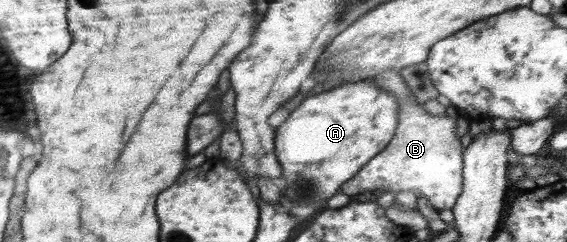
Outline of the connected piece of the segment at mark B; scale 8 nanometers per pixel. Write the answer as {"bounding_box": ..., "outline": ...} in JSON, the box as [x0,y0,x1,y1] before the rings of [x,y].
{"bounding_box":[339,69,463,210],"outline":[[[387,69],[375,75],[374,84],[380,89],[392,92],[398,102],[398,123],[394,138],[382,153],[377,153],[352,179],[349,179],[339,193],[357,197],[360,193],[384,189],[390,193],[412,191],[424,195],[436,210],[452,210],[463,190],[463,151],[461,139],[456,134],[456,119],[447,115],[429,114],[412,95],[402,81],[400,72]]]}

